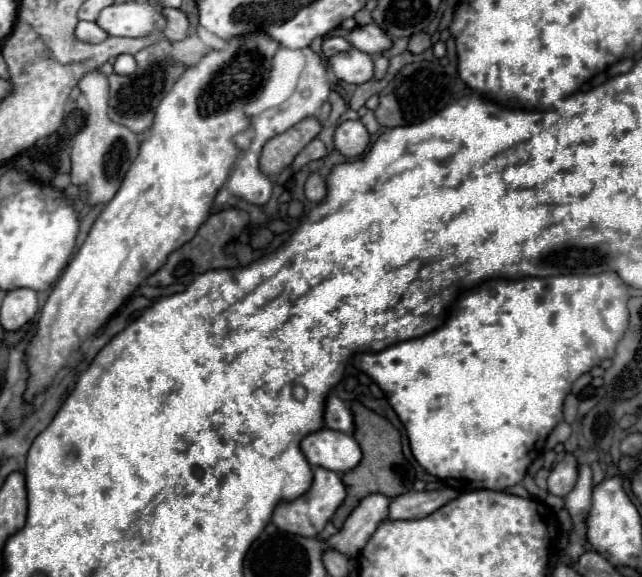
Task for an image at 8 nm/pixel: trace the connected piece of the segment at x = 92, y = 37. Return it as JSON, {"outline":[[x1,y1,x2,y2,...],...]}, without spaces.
{"outline":[[79,22,75,34,79,40,91,42,91,44,103,42,107,38,107,32,103,32,103,28,99,28,99,24,95,24,95,22]]}

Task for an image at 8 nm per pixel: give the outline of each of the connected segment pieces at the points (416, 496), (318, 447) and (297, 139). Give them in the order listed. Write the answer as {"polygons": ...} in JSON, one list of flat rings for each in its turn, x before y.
{"polygons":[[[451,488,433,490,433,492,413,492,413,494,401,494,391,500,389,506,389,518,391,520,411,520,411,518,423,518,447,504,459,496]],[[321,428,301,440,301,450,311,466,333,472,349,472,361,460,361,448,351,434]],[[305,118,287,132,271,138,261,152,259,168,265,176,275,176,291,166,293,158,321,132,321,124,317,118]]]}

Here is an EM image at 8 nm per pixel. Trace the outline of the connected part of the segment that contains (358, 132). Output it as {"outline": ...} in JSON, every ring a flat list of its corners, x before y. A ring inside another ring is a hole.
{"outline":[[347,120,337,126,335,130,335,148,347,156,347,158,357,158,361,156,369,146,369,132,367,128,357,120]]}

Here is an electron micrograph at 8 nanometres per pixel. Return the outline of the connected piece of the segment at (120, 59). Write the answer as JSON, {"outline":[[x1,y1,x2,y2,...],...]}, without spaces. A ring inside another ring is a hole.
{"outline":[[121,54,121,56,117,56,117,60,115,60,115,74,131,74,131,72,135,72,135,60,133,60,133,56,131,54]]}

